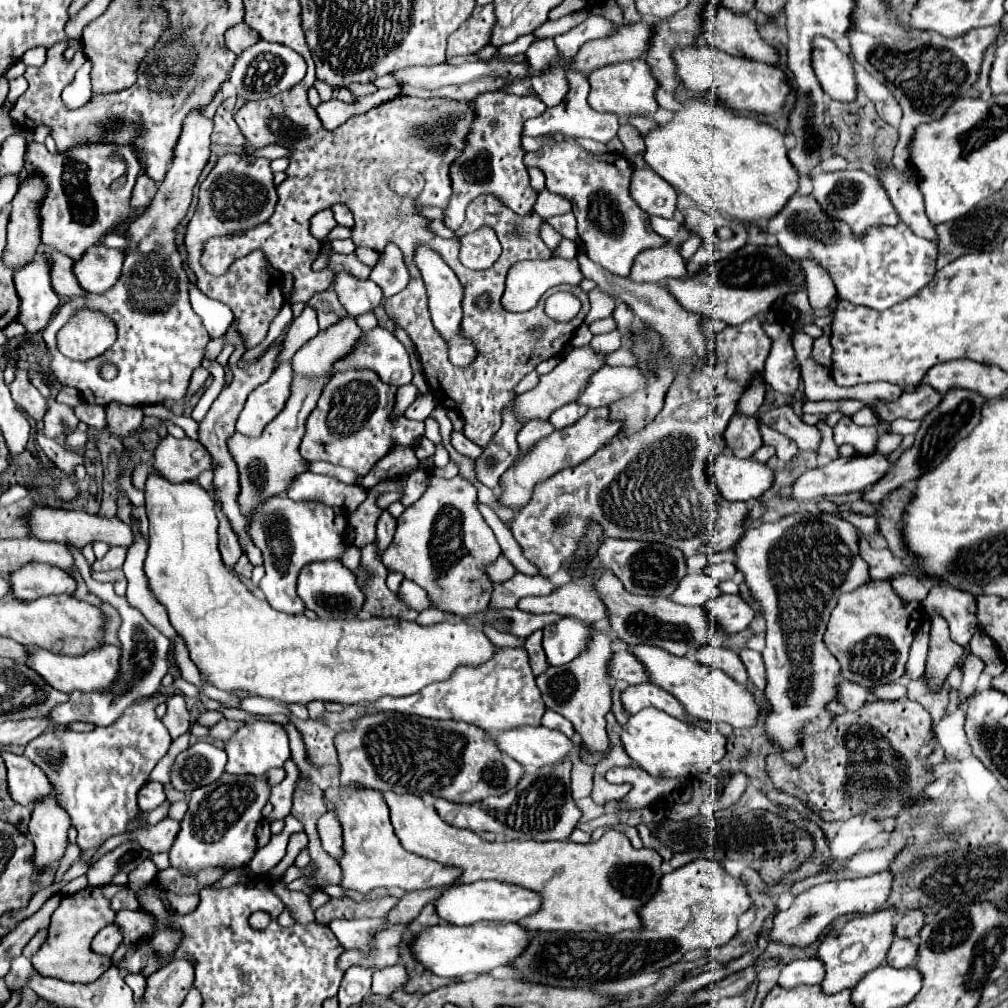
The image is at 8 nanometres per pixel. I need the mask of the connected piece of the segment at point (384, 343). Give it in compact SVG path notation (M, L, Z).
M375 327L367 333L361 333L361 337L357 339L357 343L353 345L353 349L341 357L339 361L335 361L331 373L343 373L343 371L355 371L355 369L369 369L369 371L375 371L379 375L379 379L383 379L385 383L391 383L395 387L399 385L405 385L405 383L411 383L411 365L409 365L409 355L405 351L405 347L383 327Z

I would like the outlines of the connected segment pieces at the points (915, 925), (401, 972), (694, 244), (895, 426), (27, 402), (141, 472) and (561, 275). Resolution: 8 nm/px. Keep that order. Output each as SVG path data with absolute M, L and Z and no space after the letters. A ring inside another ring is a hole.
M919 909L907 911L907 913L897 921L897 925L895 925L895 935L897 935L897 937L903 937L903 939L915 939L917 933L921 931L921 927L925 925L923 919L925 919L923 911L919 911Z
M393 965L387 967L383 971L375 971L373 973L373 987L371 991L375 995L383 995L389 997L393 991L397 991L403 983L407 981L407 971L403 965Z
M689 237L689 239L681 245L681 255L683 255L685 259L689 259L699 247L701 247L701 237Z
M903 419L903 421L891 423L891 431L899 433L899 435L913 435L913 433L917 433L919 427L921 427L921 421L907 421L907 419Z
M17 369L15 379L9 387L11 387L13 401L15 401L29 417L33 417L35 421L43 421L43 417L45 417L45 413L47 413L47 401L45 401L45 397L39 393L39 389L31 385L31 381L29 381L29 377L27 377L27 371Z
M141 463L137 465L137 469L133 472L133 485L138 490L144 490L145 488L145 479L147 479L150 471L150 467L147 463Z
M553 257L549 260L525 260L515 263L509 269L506 282L505 291L501 297L501 305L507 311L513 313L525 313L531 311L537 301L541 299L541 295L561 283L569 283L569 285L579 285L583 281L583 273L579 267L577 259L561 259L561 257Z

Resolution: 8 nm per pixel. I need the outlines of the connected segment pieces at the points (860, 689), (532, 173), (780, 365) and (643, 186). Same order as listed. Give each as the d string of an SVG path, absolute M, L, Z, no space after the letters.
M841 681L839 685L839 703L847 709L847 711L859 711L865 705L877 701L877 697L873 695L873 691L869 687L864 687L857 683L849 683L849 681Z
M528 168L528 174L530 176L530 184L537 193L541 193L545 189L545 176L543 172L537 168Z
M761 321L763 331L773 339L773 349L765 361L763 377L775 391L793 395L799 387L799 361L791 345L793 329L777 321Z
M649 167L633 173L631 197L647 215L673 217L675 213L677 203L675 189L667 181L657 177L657 173L653 173Z

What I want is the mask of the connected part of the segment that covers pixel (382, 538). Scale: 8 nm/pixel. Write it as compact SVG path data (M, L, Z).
M383 511L377 521L377 539L375 539L379 545L379 553L383 553L387 549L387 545L391 543L393 533L395 533L395 525L397 525L397 519L391 517L389 511Z

